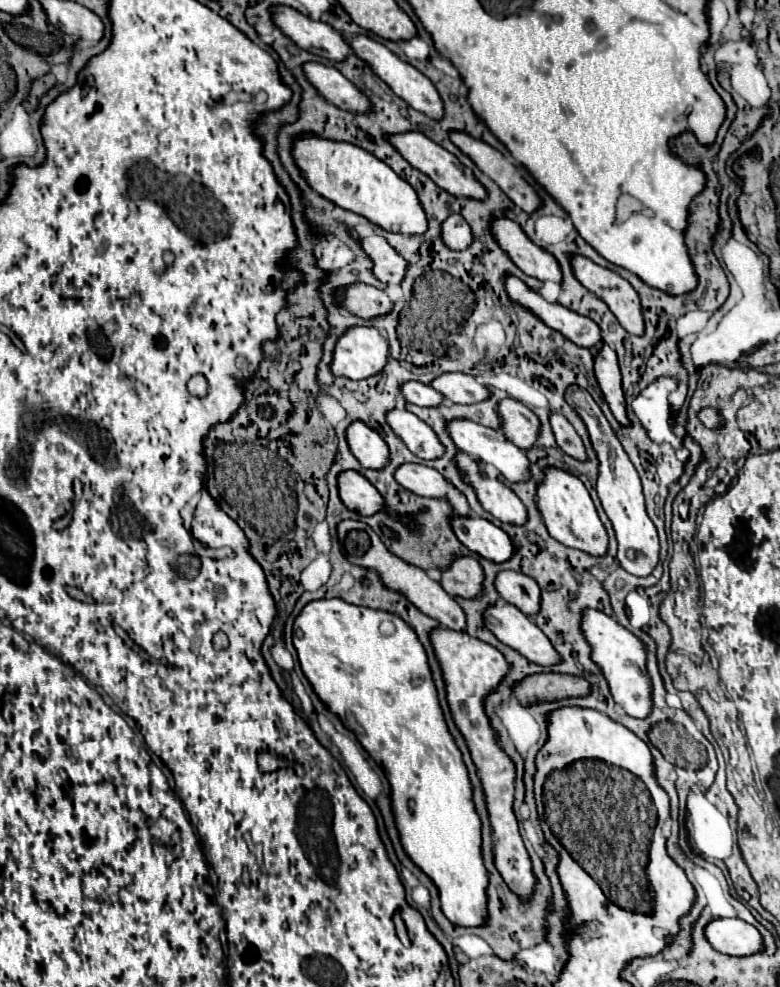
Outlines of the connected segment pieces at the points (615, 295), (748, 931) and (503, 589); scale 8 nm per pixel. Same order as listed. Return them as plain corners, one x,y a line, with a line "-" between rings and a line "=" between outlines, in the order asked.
574,258
572,268
576,278
608,304
608,308
614,312
626,332
634,336
644,336
640,298
628,280
618,276
614,270
598,266
588,258
=
736,918
712,920
706,928
708,942
728,956
750,956
764,952
764,938
752,924
=
514,570
498,572
496,590
508,604
516,606
522,614
532,618
540,612
540,586
536,584
534,578
522,572

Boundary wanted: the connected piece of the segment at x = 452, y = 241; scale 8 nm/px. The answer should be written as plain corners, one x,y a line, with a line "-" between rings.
460,214
448,216
448,220
442,226
442,238
444,238
446,246
452,250
464,250
474,240
472,228
468,226
468,222

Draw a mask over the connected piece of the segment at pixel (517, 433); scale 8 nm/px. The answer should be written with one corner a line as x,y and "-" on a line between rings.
514,398
502,400
498,406
498,414
502,418
502,430
506,438
522,450
530,450
540,436
538,416

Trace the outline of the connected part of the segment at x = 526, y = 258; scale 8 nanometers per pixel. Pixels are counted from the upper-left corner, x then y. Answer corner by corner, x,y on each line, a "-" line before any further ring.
496,218
492,226
492,234
500,248
512,258
512,262
528,276
534,276
542,282
552,280
562,284
562,270
558,260
546,252
544,248
536,246
520,228
518,222
510,218

